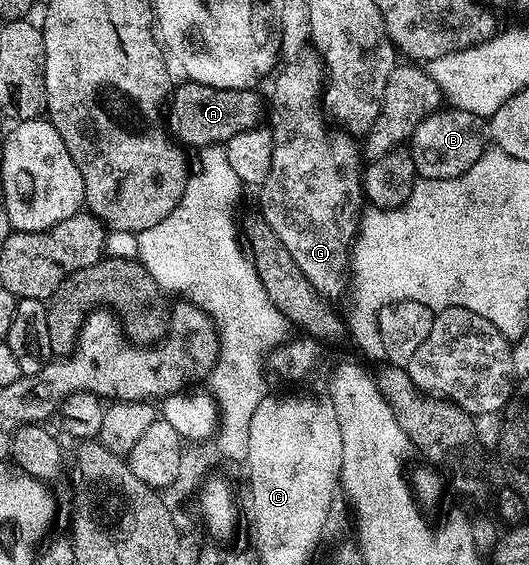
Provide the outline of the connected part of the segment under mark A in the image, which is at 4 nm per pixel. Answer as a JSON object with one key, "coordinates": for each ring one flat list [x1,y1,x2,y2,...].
{"coordinates":[[183,80,169,95,165,106,165,126,170,137,180,147,213,146,226,144,237,132,254,130,260,125,259,117,264,117,265,102,255,95,254,89,234,90,233,88,213,88,209,84]]}

